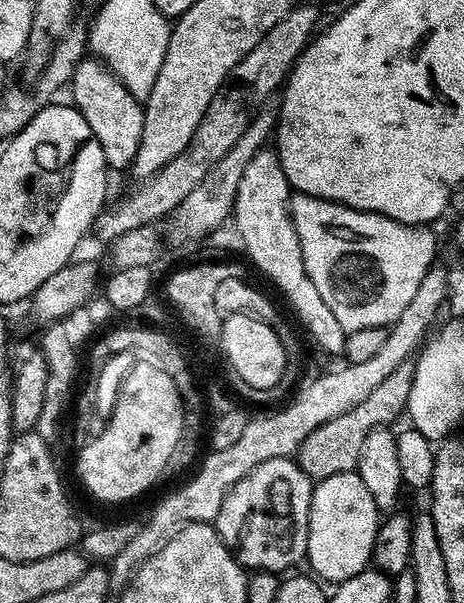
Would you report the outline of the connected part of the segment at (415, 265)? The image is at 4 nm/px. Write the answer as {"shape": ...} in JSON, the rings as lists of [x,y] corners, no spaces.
{"shape":[[[297,192],[290,195],[290,215],[300,240],[304,268],[312,284],[316,284],[316,292],[320,292],[324,304],[332,308],[332,316],[336,316],[348,332],[373,326],[389,327],[400,312],[404,312],[416,288],[420,288],[424,276],[435,265],[434,234],[430,231],[433,229],[426,226],[409,226],[383,214],[348,208],[341,202],[329,202]]]}

